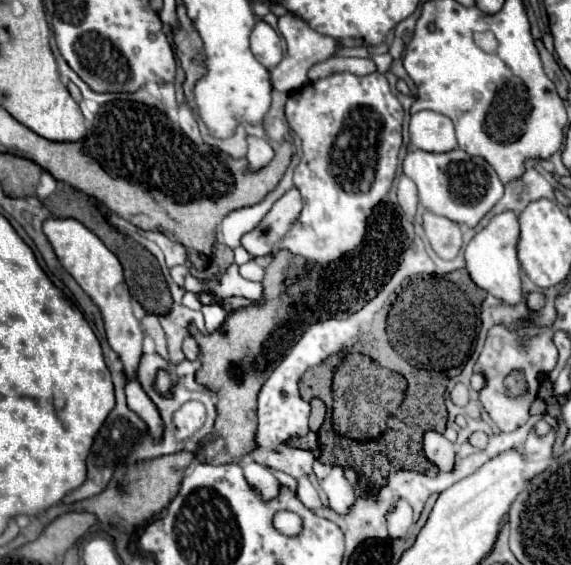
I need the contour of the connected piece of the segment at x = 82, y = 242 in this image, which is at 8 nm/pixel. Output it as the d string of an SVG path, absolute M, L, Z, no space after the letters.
M49 218L43 224L43 232L45 232L47 240L51 242L61 266L75 278L75 282L83 288L83 292L101 310L107 342L109 342L111 350L117 352L117 356L119 356L119 360L123 362L123 368L125 368L123 372L125 372L125 378L127 378L127 384L125 384L127 406L147 424L151 438L159 442L163 438L163 428L165 426L163 426L163 418L161 418L157 406L143 392L143 388L137 380L137 366L139 366L139 358L143 354L143 330L141 330L139 320L133 314L131 294L129 294L129 288L125 284L123 268L121 268L117 256L91 230L87 230L81 222L77 222L73 218Z

